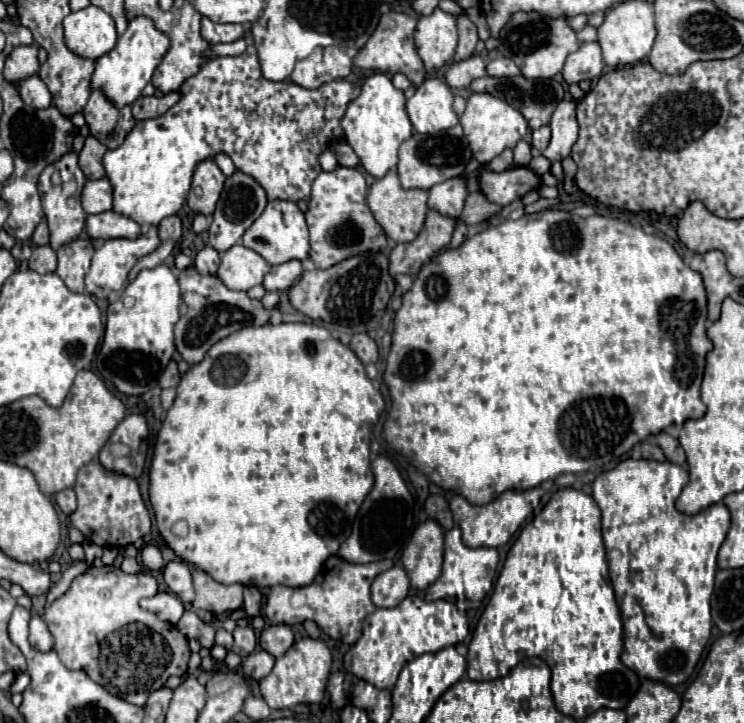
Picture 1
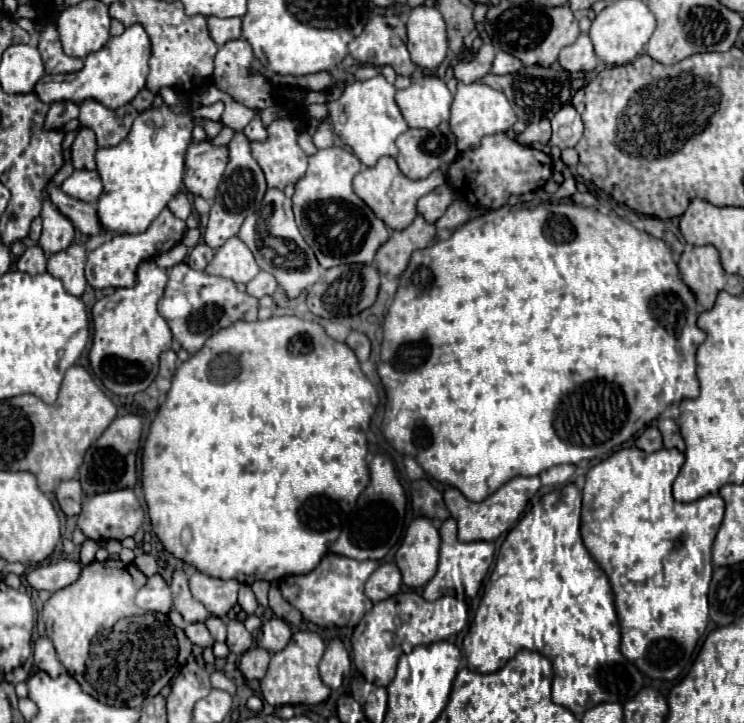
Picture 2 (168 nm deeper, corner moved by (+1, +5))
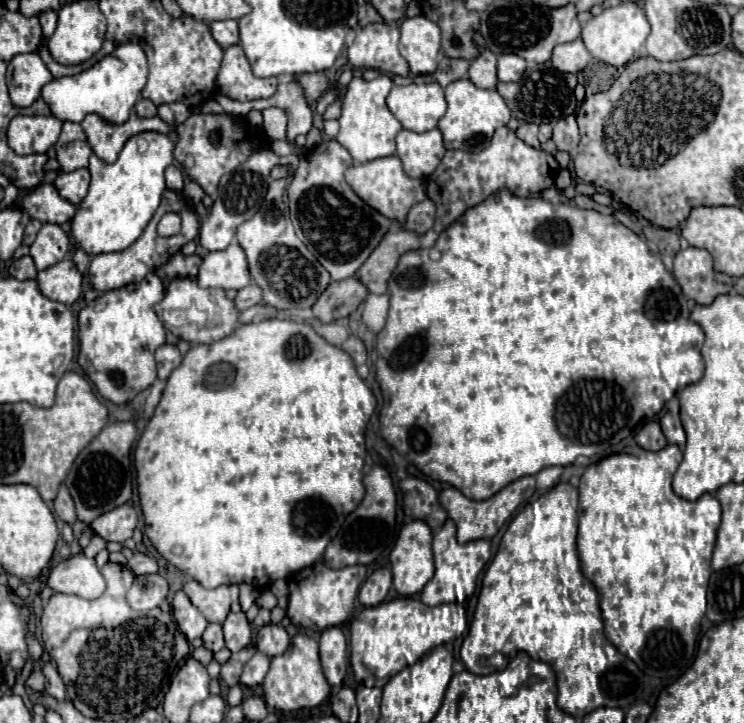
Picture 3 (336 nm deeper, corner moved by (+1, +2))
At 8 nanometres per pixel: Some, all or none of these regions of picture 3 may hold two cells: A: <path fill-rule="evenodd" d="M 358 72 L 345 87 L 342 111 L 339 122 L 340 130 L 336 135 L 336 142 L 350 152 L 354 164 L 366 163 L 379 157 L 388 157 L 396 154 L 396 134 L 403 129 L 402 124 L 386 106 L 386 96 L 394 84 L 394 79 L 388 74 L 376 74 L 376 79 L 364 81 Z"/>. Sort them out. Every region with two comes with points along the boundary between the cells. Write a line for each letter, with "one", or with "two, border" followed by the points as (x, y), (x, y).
A: one

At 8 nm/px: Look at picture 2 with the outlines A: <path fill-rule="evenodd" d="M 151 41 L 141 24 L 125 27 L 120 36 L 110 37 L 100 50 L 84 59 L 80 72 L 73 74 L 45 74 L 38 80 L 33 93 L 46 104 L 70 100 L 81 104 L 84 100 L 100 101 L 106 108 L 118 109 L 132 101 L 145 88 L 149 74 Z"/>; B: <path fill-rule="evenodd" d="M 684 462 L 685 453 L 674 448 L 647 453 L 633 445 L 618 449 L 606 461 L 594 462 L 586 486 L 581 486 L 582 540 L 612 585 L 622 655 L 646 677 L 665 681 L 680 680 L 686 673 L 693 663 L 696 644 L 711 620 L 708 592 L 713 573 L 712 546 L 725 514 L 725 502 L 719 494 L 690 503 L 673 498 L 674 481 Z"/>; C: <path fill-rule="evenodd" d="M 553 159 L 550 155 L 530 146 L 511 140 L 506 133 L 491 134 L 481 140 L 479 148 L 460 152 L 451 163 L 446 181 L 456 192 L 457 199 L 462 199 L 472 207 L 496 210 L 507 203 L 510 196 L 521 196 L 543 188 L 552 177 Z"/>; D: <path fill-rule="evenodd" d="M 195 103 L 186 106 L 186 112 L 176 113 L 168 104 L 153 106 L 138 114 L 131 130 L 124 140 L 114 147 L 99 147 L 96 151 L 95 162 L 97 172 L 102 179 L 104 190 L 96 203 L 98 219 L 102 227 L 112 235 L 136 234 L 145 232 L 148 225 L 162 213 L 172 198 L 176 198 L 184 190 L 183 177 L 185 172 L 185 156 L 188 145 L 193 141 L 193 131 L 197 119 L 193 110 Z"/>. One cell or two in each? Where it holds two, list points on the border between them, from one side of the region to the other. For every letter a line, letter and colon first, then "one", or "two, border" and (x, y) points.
A: one
B: one
C: one
D: one

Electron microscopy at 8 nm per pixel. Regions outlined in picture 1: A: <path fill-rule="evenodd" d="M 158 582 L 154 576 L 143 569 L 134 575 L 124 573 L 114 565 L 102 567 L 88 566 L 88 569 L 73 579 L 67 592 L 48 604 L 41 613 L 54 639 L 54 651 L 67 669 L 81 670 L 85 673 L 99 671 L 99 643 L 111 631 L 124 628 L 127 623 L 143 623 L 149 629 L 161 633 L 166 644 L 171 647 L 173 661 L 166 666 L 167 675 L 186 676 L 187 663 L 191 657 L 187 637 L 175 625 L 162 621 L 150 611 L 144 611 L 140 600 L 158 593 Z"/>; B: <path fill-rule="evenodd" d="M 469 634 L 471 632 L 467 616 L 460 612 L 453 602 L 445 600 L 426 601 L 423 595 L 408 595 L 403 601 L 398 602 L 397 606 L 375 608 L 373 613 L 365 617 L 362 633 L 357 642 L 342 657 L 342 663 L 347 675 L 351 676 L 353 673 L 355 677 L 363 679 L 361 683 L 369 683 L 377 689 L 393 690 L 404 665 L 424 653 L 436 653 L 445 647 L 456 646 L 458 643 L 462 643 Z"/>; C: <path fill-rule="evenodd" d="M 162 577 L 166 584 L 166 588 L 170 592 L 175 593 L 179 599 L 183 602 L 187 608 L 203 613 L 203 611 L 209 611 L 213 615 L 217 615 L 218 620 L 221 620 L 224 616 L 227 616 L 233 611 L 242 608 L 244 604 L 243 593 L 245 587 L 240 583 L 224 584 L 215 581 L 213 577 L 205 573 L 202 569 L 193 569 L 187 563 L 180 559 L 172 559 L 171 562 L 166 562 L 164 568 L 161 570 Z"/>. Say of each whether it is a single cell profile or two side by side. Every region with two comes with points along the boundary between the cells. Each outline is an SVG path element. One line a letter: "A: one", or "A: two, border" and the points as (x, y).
A: one
B: one
C: two, border (193, 569), (191, 572), (191, 582), (195, 593), (190, 604), (191, 606)

